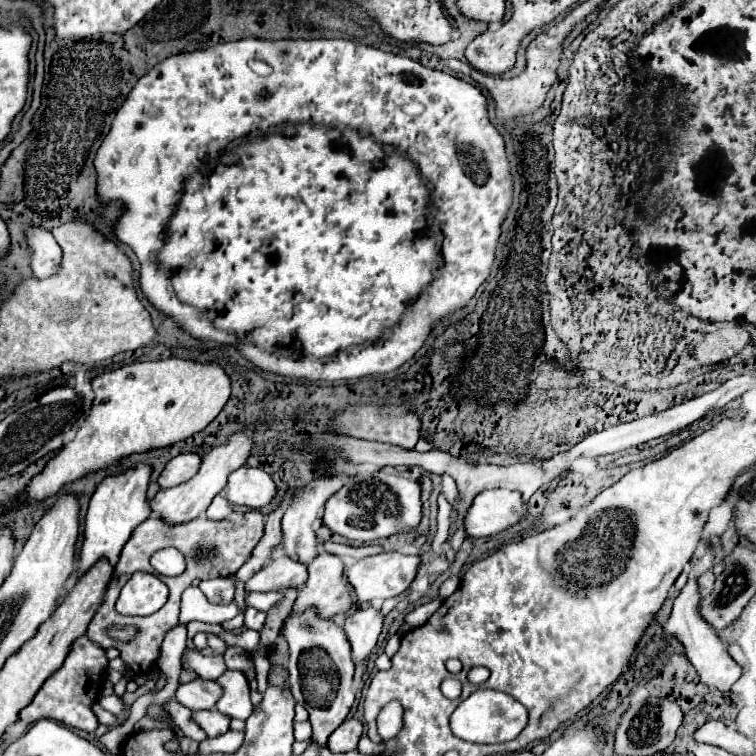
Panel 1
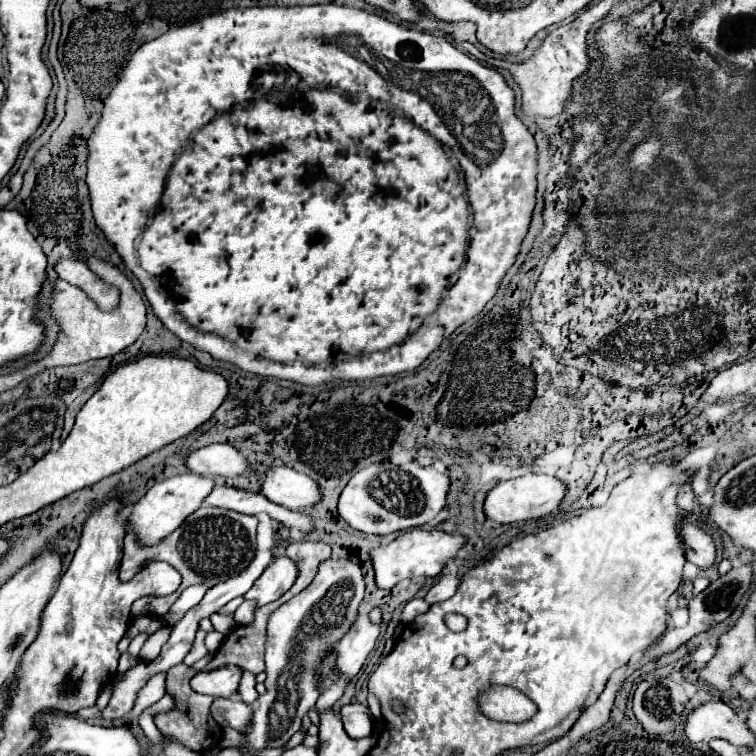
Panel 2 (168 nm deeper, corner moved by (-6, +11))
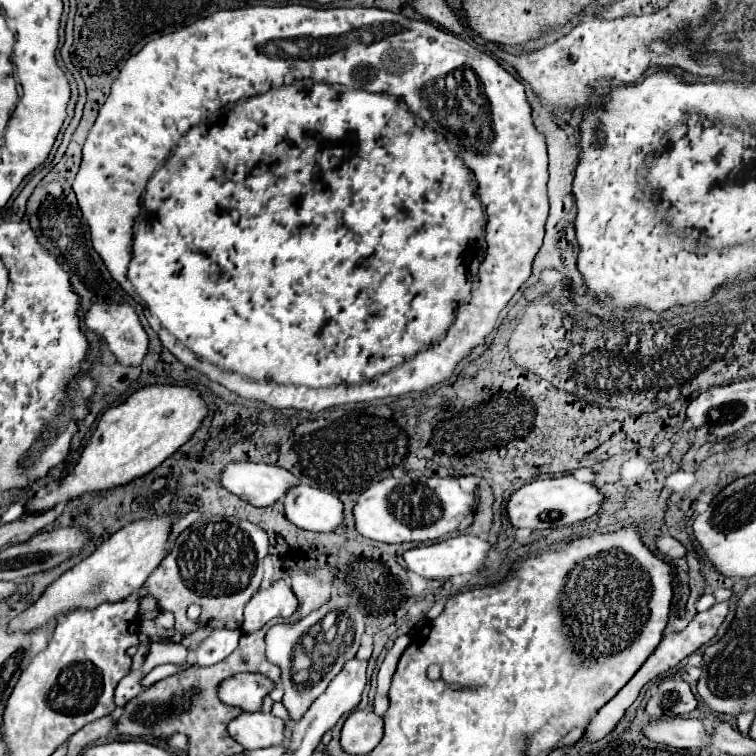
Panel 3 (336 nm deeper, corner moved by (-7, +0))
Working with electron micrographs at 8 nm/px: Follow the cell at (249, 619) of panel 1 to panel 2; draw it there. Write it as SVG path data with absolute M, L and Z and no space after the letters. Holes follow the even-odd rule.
M243 601L239 605L239 609L233 613L235 617L235 623L241 625L241 623L251 623L255 619L255 609L257 609L257 603L255 601Z

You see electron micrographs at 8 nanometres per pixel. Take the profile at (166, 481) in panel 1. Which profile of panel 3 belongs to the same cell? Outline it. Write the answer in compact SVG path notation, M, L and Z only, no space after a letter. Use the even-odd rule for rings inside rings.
M254 462L228 464L220 480L226 490L252 506L272 506L298 484L298 478L280 466Z

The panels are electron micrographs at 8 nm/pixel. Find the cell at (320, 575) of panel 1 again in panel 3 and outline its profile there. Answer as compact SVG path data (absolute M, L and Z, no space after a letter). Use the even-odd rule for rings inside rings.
M332 596L328 604L324 604L322 608L318 608L316 612L312 612L304 620L300 620L296 624L276 624L268 630L266 656L268 656L268 660L272 660L272 664L282 668L282 686L284 686L284 700L282 702L288 708L290 718L292 718L292 722L288 724L288 734L290 734L290 726L296 724L296 720L300 720L300 716L308 710L312 700L316 700L328 688L332 678L340 674L344 664L348 660L352 660L352 656L356 656L362 632L364 632L364 614L360 612L360 608L352 600L352 596Z

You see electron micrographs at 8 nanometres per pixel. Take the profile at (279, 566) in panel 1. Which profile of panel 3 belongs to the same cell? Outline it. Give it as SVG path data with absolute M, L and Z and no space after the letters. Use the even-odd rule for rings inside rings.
M278 580L268 590L258 590L252 600L246 604L244 610L244 630L246 632L258 632L266 622L270 622L276 616L290 618L298 608L296 596L292 588Z

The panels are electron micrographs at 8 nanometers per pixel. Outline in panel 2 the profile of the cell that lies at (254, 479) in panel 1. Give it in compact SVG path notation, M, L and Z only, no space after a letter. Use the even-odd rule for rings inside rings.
M273 465L259 477L261 493L277 505L287 509L303 509L315 505L321 499L319 485L303 473L297 473L289 467Z

